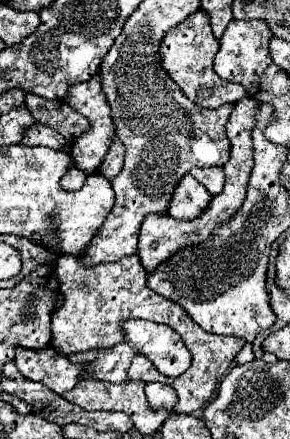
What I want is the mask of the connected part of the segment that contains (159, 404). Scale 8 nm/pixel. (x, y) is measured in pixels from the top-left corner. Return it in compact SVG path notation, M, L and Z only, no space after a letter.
M146 383L146 397L156 409L172 409L176 403L176 393L162 383Z

